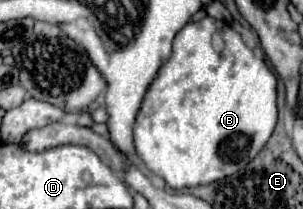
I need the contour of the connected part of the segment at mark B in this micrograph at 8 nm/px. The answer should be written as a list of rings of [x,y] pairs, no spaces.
[[[204,17],[202,21],[190,21],[188,25],[184,25],[178,35],[174,37],[172,43],[172,55],[170,59],[160,67],[158,77],[152,81],[142,109],[136,117],[136,125],[134,125],[134,145],[136,145],[136,153],[142,159],[142,163],[156,175],[160,175],[172,189],[184,189],[184,187],[198,187],[198,185],[206,185],[206,183],[214,183],[220,181],[236,171],[240,171],[242,167],[246,167],[246,163],[250,163],[250,159],[254,159],[254,155],[258,155],[258,151],[266,145],[266,141],[270,139],[274,127],[276,127],[276,119],[278,119],[278,109],[276,109],[276,77],[274,73],[268,69],[268,65],[262,59],[256,59],[254,53],[244,45],[244,41],[240,39],[240,35],[228,25],[212,19],[212,17]]]

